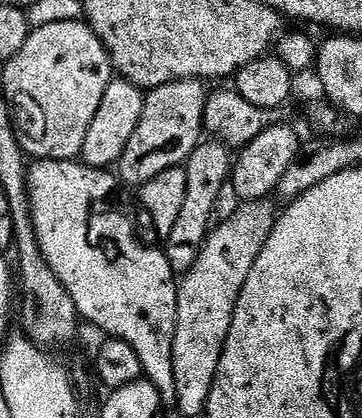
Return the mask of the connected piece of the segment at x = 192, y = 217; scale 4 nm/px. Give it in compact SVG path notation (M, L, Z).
M203 141L192 152L184 166L188 173L188 194L172 233L168 233L168 237L164 240L168 265L172 265L174 274L178 277L185 275L192 269L192 265L196 265L196 257L202 244L206 242L206 236L212 230L212 224L215 222L214 210L218 207L218 198L221 197L222 190L227 190L232 170L231 148L223 142Z

